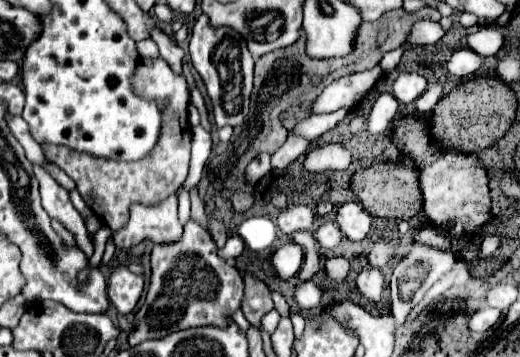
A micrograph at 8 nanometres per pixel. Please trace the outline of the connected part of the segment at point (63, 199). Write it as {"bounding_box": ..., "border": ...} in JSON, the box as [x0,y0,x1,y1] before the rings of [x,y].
{"bounding_box":[33,164,89,252],"border":[[[33,164],[33,174],[39,180],[41,204],[43,204],[45,212],[51,218],[61,220],[65,224],[65,228],[69,228],[71,232],[77,232],[77,240],[81,240],[81,248],[85,248],[85,252],[89,252],[89,244],[85,244],[87,228],[85,228],[81,214],[71,204],[69,192],[63,186],[59,186],[39,164]]]}

